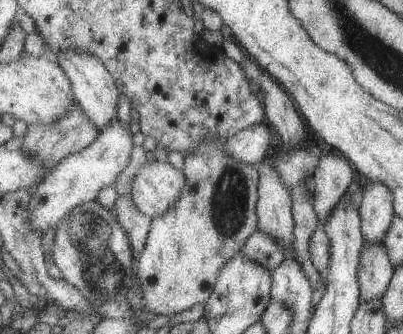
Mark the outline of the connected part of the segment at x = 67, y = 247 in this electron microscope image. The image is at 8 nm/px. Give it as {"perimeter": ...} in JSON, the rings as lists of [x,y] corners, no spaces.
{"perimeter":[[[99,201],[77,205],[65,215],[50,241],[50,251],[62,279],[77,287],[81,294],[93,302],[121,302],[131,296],[137,283],[135,249],[129,231],[117,219],[118,213],[105,209]]]}

